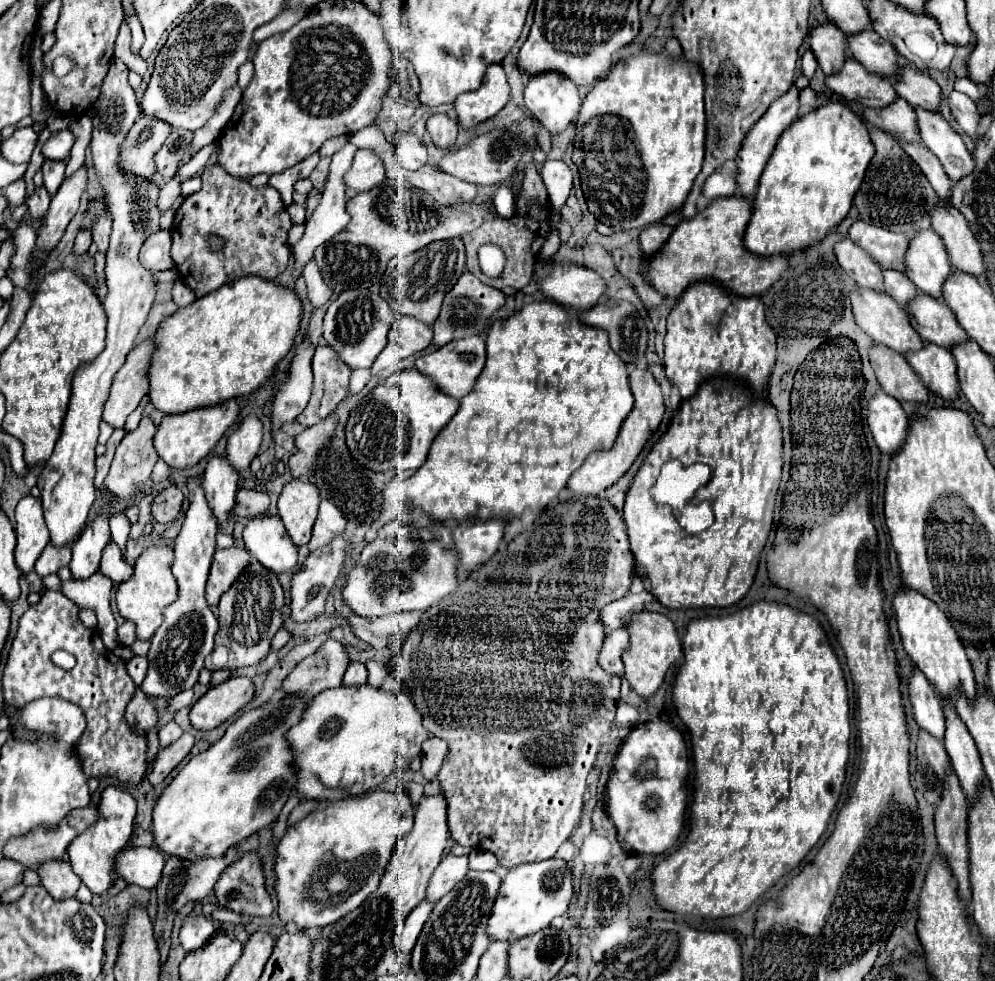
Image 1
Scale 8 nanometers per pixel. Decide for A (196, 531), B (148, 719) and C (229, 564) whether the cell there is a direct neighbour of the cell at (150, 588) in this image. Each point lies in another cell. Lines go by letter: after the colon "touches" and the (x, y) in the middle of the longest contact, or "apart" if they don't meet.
A: touches (175, 591)
B: apart
C: apart

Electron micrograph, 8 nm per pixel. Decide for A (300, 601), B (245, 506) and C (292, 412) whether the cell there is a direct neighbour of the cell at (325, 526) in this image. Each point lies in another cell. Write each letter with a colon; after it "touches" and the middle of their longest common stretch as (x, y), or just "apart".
A: touches (327, 544)
B: apart
C: apart

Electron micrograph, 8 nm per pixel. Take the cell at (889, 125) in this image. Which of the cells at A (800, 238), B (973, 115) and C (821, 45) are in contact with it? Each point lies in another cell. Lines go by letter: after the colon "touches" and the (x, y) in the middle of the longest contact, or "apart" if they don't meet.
A: touches (862, 119)
B: apart
C: apart

